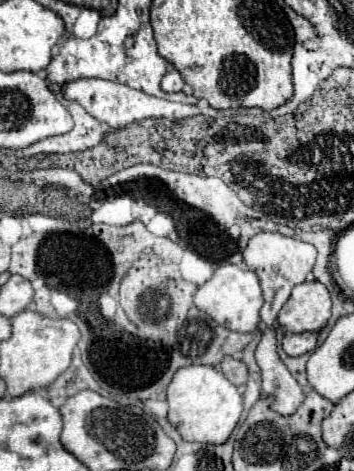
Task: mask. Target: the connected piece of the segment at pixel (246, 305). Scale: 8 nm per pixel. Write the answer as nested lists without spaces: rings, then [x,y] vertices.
[[[240,251],[230,255],[224,261],[213,262],[213,264],[212,279],[206,281],[204,285],[200,285],[194,295],[196,307],[206,311],[216,323],[220,323],[232,331],[246,333],[246,331],[258,329],[264,297],[262,297],[262,287],[260,287],[260,281],[256,279],[256,273],[248,269]]]

